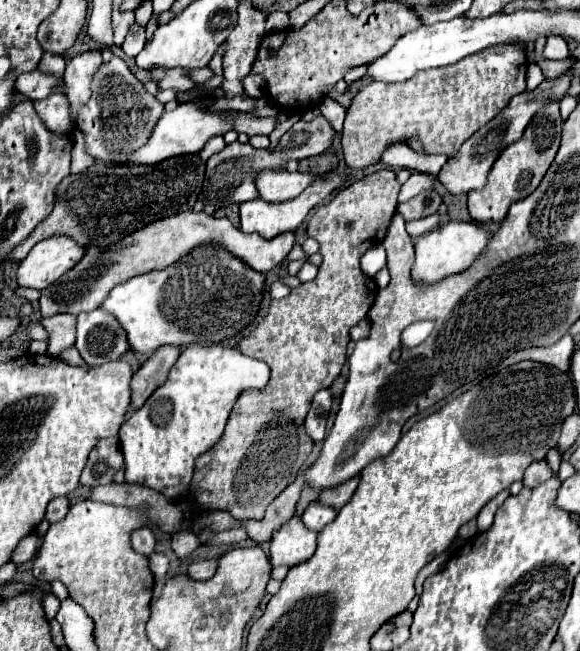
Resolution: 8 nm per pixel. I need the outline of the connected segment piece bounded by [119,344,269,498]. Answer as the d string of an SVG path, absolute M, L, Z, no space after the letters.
M193 344L181 350L169 378L147 402L123 422L119 430L125 456L125 480L165 492L169 498L187 494L195 458L207 452L221 436L229 412L245 390L263 388L269 382L269 366L221 344Z

